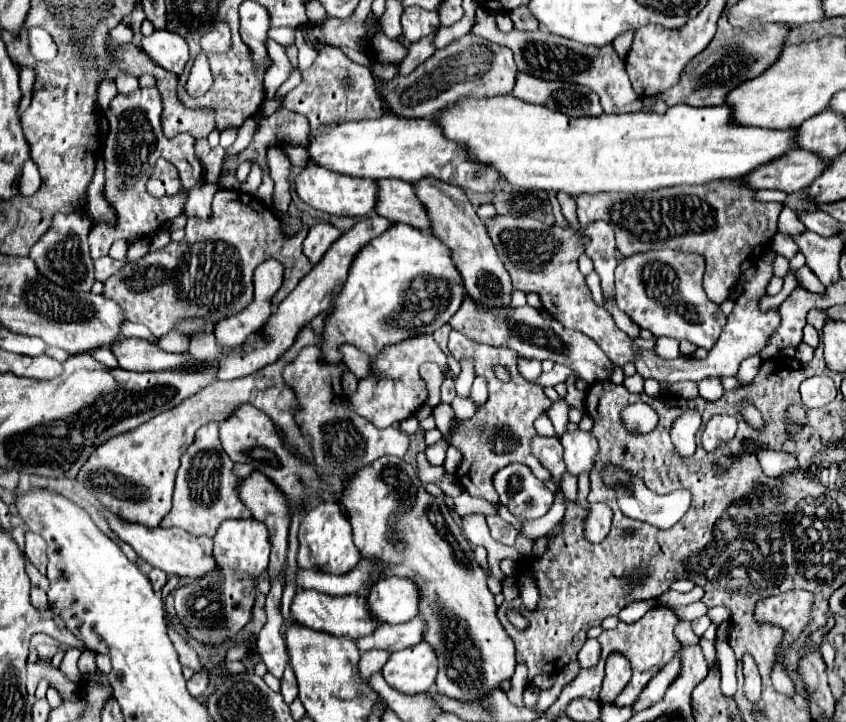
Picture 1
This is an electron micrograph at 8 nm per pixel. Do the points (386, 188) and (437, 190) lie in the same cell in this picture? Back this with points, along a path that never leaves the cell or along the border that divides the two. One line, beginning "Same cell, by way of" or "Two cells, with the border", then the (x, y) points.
Two cells, with the border (412, 183), (419, 201), (423, 204), (429, 216), (431, 222), (429, 231)

